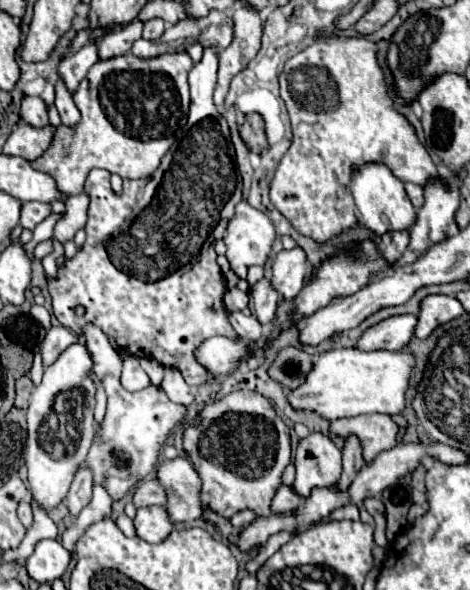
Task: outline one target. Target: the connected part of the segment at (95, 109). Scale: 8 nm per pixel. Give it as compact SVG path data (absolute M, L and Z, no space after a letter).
M186 52L174 56L156 56L154 60L138 60L132 54L100 60L90 68L88 76L80 82L74 94L74 104L82 114L80 124L76 128L60 126L54 134L50 148L30 164L40 172L50 174L56 180L58 188L62 188L62 192L70 192L70 196L80 194L84 190L84 182L92 168L102 168L110 174L118 174L130 180L152 176L168 148L176 142L176 138L182 136L182 130L186 126L190 104L188 72L192 66L192 58Z

